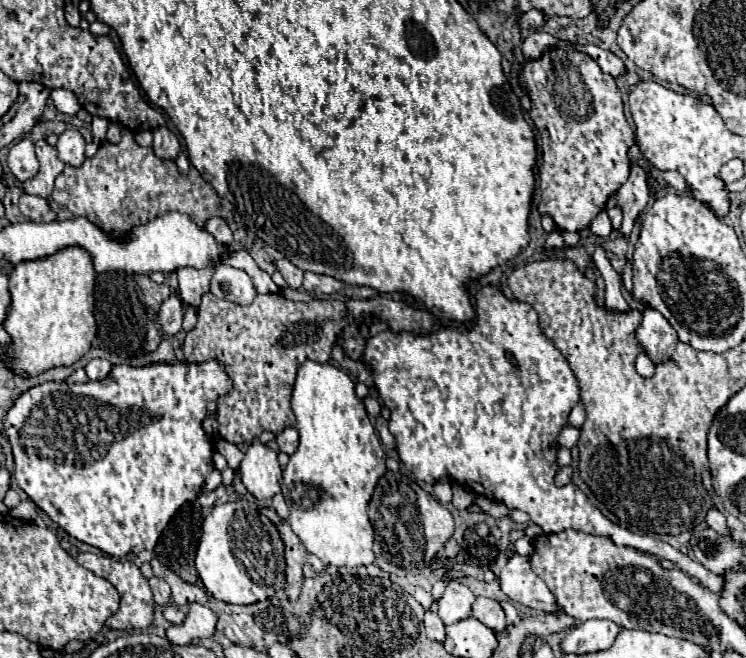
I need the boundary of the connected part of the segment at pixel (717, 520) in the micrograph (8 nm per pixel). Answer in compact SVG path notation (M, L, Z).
M710 509L708 511L708 515L706 515L706 523L708 523L708 527L710 529L714 529L718 535L722 535L722 537L730 537L730 531L728 531L728 527L726 527L726 517L718 511L718 509Z

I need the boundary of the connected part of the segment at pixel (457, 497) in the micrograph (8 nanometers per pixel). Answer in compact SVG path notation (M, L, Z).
M452 485L452 489L454 489L454 499L452 499L452 503L458 507L458 509L468 509L472 503L474 503L474 495L470 493L470 491L466 491L462 485Z

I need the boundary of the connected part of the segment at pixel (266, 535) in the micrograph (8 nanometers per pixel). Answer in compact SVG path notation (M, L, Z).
M248 499L216 505L204 519L202 537L196 553L196 571L206 591L226 603L252 605L274 593L274 587L284 589L286 561L284 545L274 523L258 511Z

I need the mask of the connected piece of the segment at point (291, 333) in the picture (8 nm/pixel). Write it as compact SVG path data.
M206 293L198 307L198 323L188 331L182 351L188 363L218 361L232 381L232 391L218 397L218 433L228 443L240 445L258 439L264 431L278 435L294 425L290 409L292 387L298 363L316 359L326 363L336 335L352 321L358 323L374 313L390 325L394 333L414 331L428 333L436 327L436 319L428 311L414 309L402 301L380 295L370 301L310 301L294 303L280 293L258 295L252 305L236 305Z

